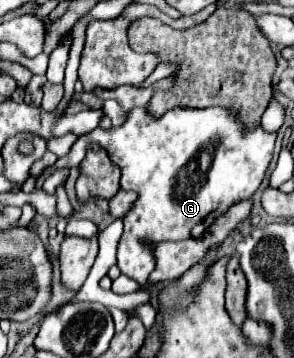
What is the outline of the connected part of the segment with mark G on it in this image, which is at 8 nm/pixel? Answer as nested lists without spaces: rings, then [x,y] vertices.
[[[137,106],[137,108],[133,108],[133,110],[127,112],[127,118],[125,118],[125,122],[123,122],[121,126],[117,126],[117,128],[111,126],[109,130],[95,128],[93,132],[87,132],[87,134],[79,136],[77,142],[75,142],[75,144],[71,146],[71,150],[67,152],[67,156],[59,158],[55,164],[47,166],[47,168],[41,172],[41,176],[37,178],[35,188],[39,190],[39,188],[43,186],[43,182],[45,182],[45,180],[55,172],[55,170],[61,170],[61,168],[67,168],[67,166],[69,166],[69,168],[75,168],[77,164],[81,164],[81,160],[85,158],[85,152],[87,152],[87,148],[89,148],[91,144],[99,144],[99,146],[103,146],[103,148],[111,154],[111,160],[121,168],[121,182],[119,182],[121,190],[133,190],[133,192],[137,192],[137,200],[133,202],[133,206],[129,208],[129,212],[127,212],[125,218],[123,218],[125,230],[123,230],[123,236],[121,236],[121,240],[119,240],[119,248],[117,248],[117,266],[121,268],[121,272],[123,272],[125,276],[137,280],[139,284],[145,284],[147,278],[149,278],[149,274],[151,274],[153,268],[155,268],[155,254],[153,254],[153,248],[151,248],[153,244],[169,242],[169,240],[175,242],[175,240],[201,238],[201,236],[211,228],[213,220],[215,220],[219,214],[223,214],[231,204],[235,204],[235,202],[239,202],[239,200],[245,200],[245,198],[251,198],[251,196],[257,192],[257,188],[261,186],[261,182],[263,182],[263,178],[265,178],[265,174],[267,174],[267,168],[269,168],[269,164],[271,164],[273,144],[275,144],[275,132],[269,134],[269,132],[263,132],[261,128],[251,130],[251,132],[243,132],[243,130],[241,130],[241,124],[239,124],[237,118],[235,118],[235,114],[233,114],[233,112],[227,112],[227,110],[223,110],[223,108],[183,108],[183,106],[175,106],[175,108],[167,110],[161,118],[155,118],[155,116],[147,110],[147,106]]]

